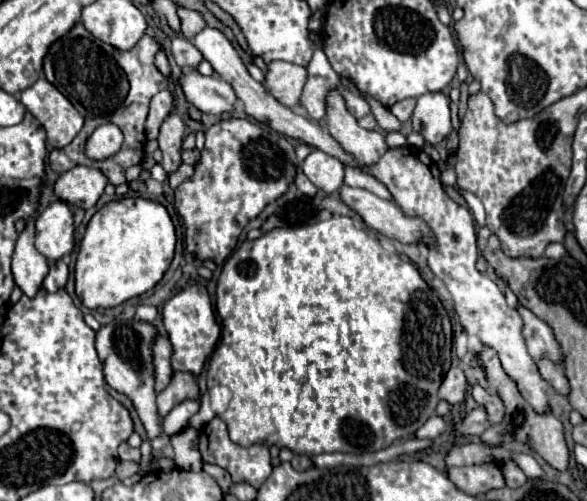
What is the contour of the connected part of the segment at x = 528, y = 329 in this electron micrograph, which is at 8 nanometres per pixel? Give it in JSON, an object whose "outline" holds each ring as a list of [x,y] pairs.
{"outline":[[[518,302],[518,314],[522,316],[522,334],[528,346],[528,352],[532,358],[540,360],[540,356],[548,356],[554,364],[560,366],[562,356],[560,356],[560,346],[556,344],[554,336],[552,336],[552,328],[548,324],[544,324],[538,316],[534,316],[528,308],[524,308]]]}

